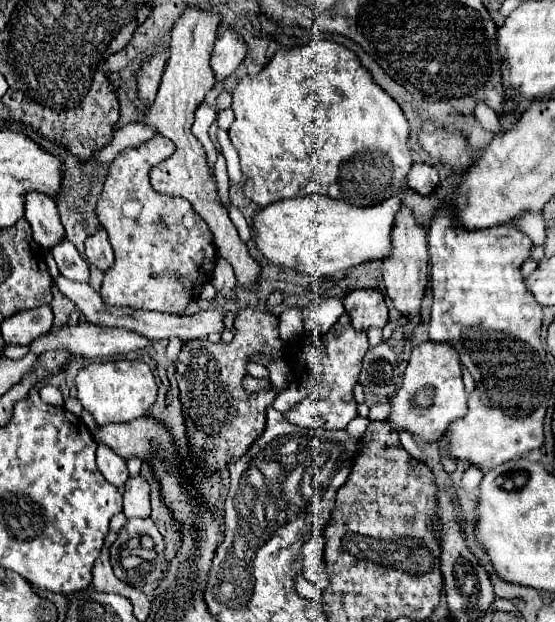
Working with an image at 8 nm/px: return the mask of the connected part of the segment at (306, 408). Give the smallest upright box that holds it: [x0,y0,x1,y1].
[286,313,368,429]

